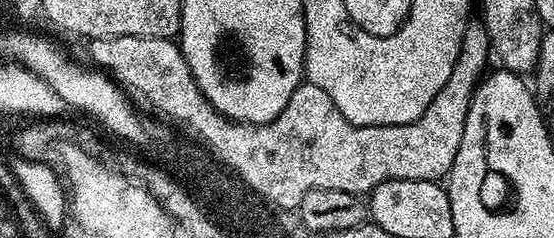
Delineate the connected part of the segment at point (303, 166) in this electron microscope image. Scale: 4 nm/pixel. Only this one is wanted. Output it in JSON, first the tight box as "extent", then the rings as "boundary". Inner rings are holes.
{"extent":[87,21,490,211],"boundary":[[[469,21],[466,32],[462,36],[462,44],[458,52],[458,60],[450,72],[449,79],[434,96],[434,100],[422,112],[418,120],[401,126],[356,126],[314,84],[307,80],[290,96],[286,108],[278,112],[273,122],[264,126],[249,126],[242,122],[232,122],[224,117],[206,101],[198,88],[186,60],[180,55],[180,47],[170,38],[143,38],[142,36],[118,36],[117,38],[94,38],[87,43],[88,54],[101,71],[107,72],[129,95],[137,94],[149,102],[148,106],[158,112],[172,114],[172,118],[180,118],[180,122],[188,122],[196,134],[204,134],[212,146],[216,146],[216,154],[220,158],[228,158],[236,170],[244,170],[241,183],[253,195],[259,196],[265,203],[279,208],[281,211],[295,211],[299,207],[302,196],[308,190],[318,188],[334,188],[338,192],[350,192],[357,196],[367,195],[378,184],[390,180],[426,180],[440,182],[447,179],[454,164],[454,156],[458,156],[458,144],[462,144],[462,132],[466,132],[466,116],[470,112],[472,97],[476,94],[486,71],[489,69],[490,47],[488,33],[483,21]]]}

